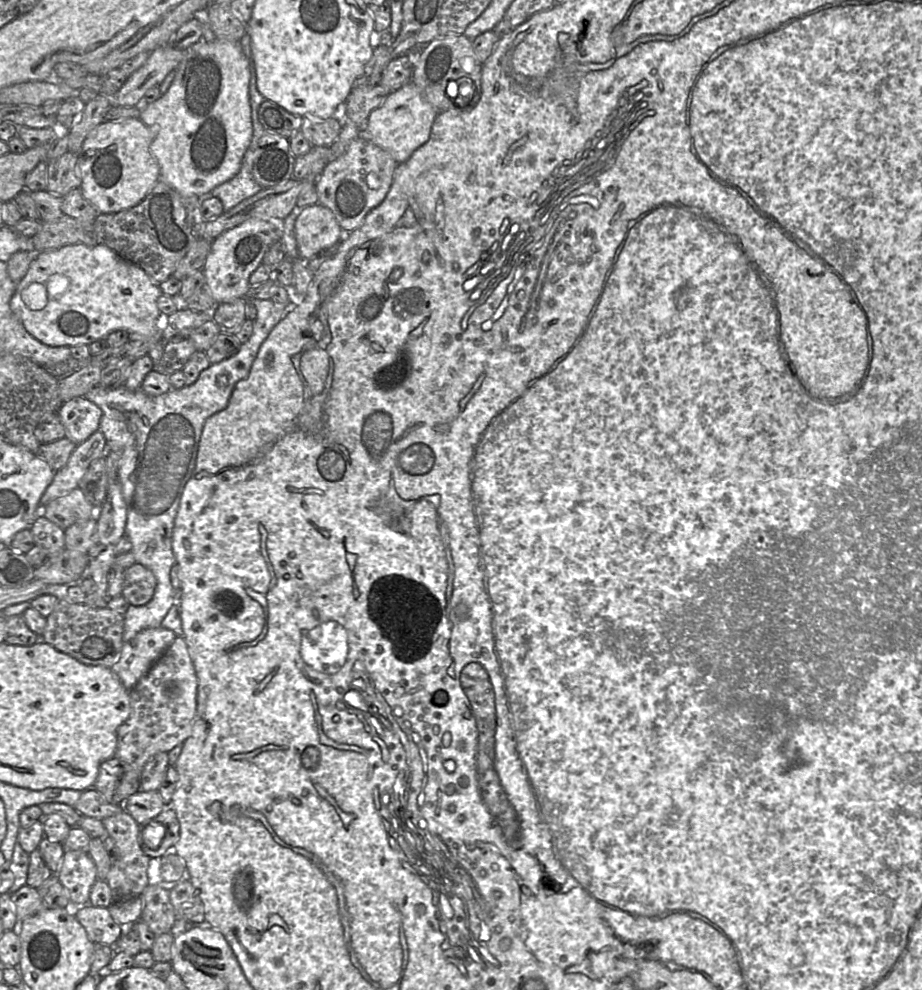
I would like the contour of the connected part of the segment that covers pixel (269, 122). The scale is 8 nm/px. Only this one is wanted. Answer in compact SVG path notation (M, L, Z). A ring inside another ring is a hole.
M265 99L258 109L258 119L263 128L271 133L290 138L299 131L303 118L293 115L276 103Z

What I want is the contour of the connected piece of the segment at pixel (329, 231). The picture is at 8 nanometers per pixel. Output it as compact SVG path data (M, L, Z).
M320 203L298 209L294 231L299 257L305 261L338 246L345 235L333 212Z

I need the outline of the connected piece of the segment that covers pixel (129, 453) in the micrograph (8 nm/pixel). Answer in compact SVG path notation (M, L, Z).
M271 299L251 300L257 309L257 317L249 339L233 356L210 364L200 372L193 384L158 396L150 396L142 389L132 391L124 385L114 389L97 385L84 395L102 410L99 429L108 448L120 455L118 480L126 503L125 535L132 543L131 552L136 563L150 569L157 581L152 599L141 606L130 604L123 615L124 642L144 629L160 626L181 636L177 593L170 580L170 570L176 563L172 534L184 488L196 466L202 429L207 418L226 408L235 384L249 374L261 344L285 316L287 304L274 303Z

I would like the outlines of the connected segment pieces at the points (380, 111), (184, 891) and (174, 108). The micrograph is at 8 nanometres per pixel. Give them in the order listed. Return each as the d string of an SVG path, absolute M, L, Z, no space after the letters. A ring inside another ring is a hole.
M409 82L389 94L379 107L371 111L362 135L388 152L397 163L404 163L429 140L437 115L438 111L423 97L416 85Z
M189 878L169 889L170 902L174 908L176 920L186 920L193 924L205 922L204 905L199 890Z
M216 39L214 42L205 42L203 40L194 44L185 50L184 58L175 69L176 75L168 90L161 95L156 101L147 103L144 96L135 105L140 110L140 119L151 128L153 125L158 126L158 132L151 142L151 152L155 156L160 168L160 180L178 191L184 196L197 195L201 196L210 193L216 186L230 180L239 171L242 165L243 157L250 145L253 128L251 120L251 106L249 99L250 67L249 62L244 55L239 42L230 42Z

